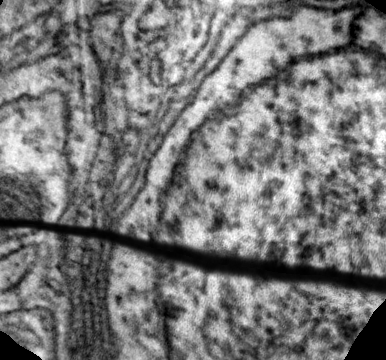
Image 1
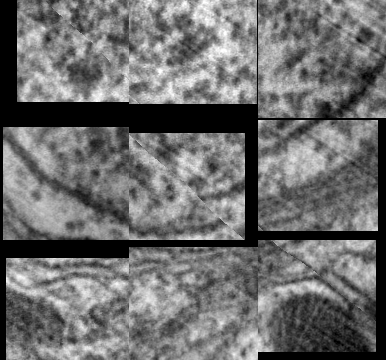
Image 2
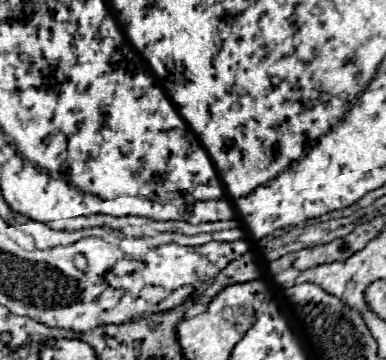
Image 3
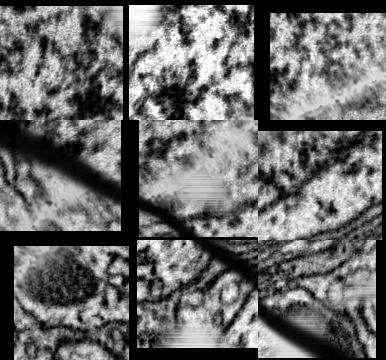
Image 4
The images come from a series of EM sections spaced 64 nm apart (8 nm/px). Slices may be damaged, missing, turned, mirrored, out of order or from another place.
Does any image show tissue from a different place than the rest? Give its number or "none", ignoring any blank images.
none

